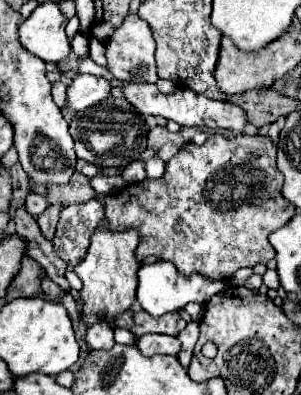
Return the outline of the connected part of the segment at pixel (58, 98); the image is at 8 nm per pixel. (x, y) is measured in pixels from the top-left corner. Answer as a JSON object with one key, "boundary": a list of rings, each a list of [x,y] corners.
{"boundary":[[[61,80],[55,82],[51,94],[53,94],[53,100],[55,100],[61,108],[65,108],[65,104],[67,104],[67,86],[65,86],[65,82],[61,82]]]}

